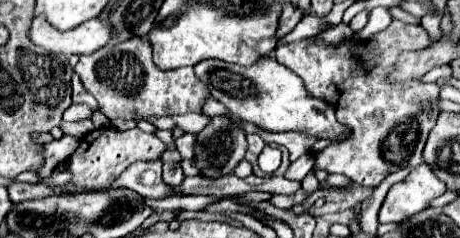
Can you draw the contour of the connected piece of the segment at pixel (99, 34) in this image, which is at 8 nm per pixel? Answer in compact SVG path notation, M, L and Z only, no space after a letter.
M35 16L29 28L29 40L53 54L93 54L113 38L113 28L97 18L79 24L73 30L55 30L43 16Z

